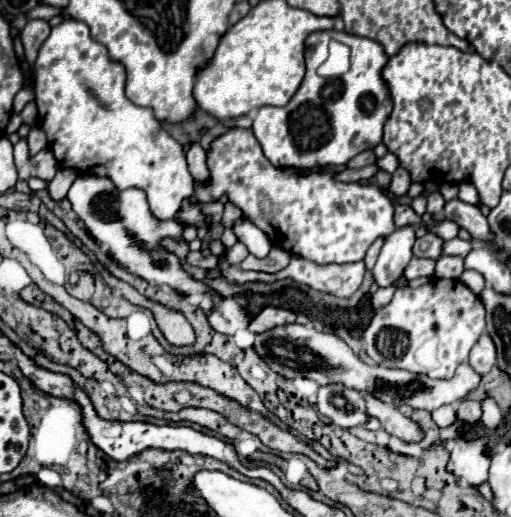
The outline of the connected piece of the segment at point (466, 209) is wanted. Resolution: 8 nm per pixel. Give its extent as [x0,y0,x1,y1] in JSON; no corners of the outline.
[443,198,495,242]

